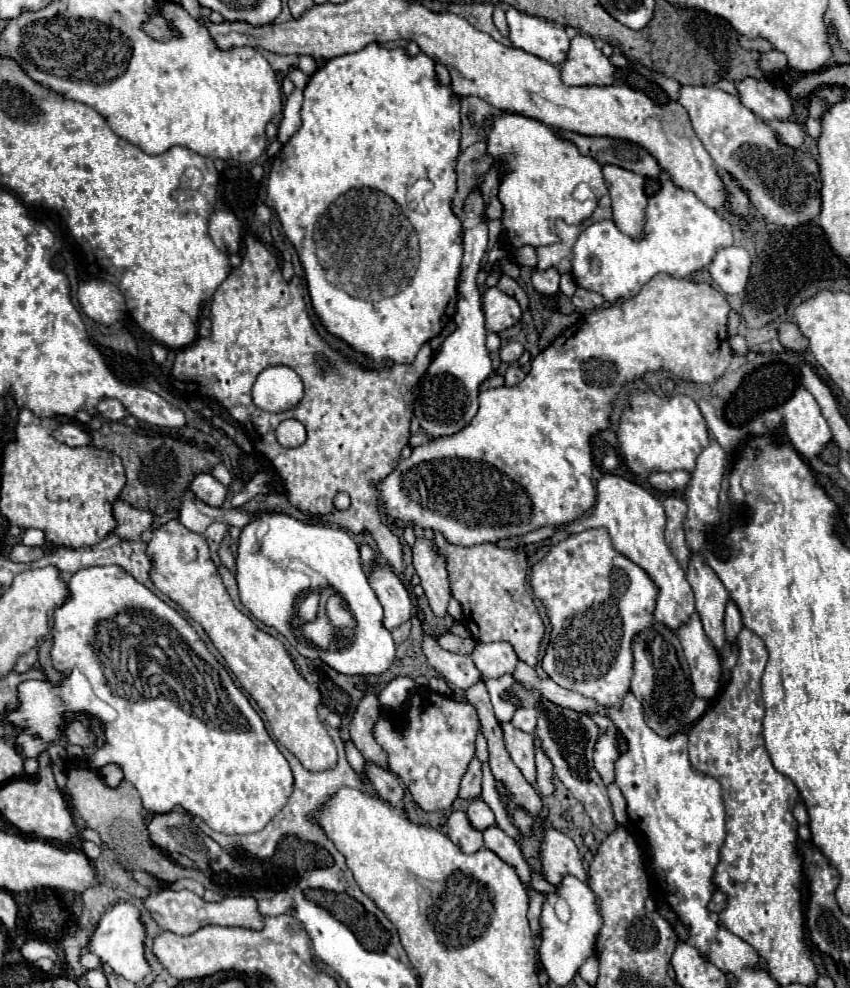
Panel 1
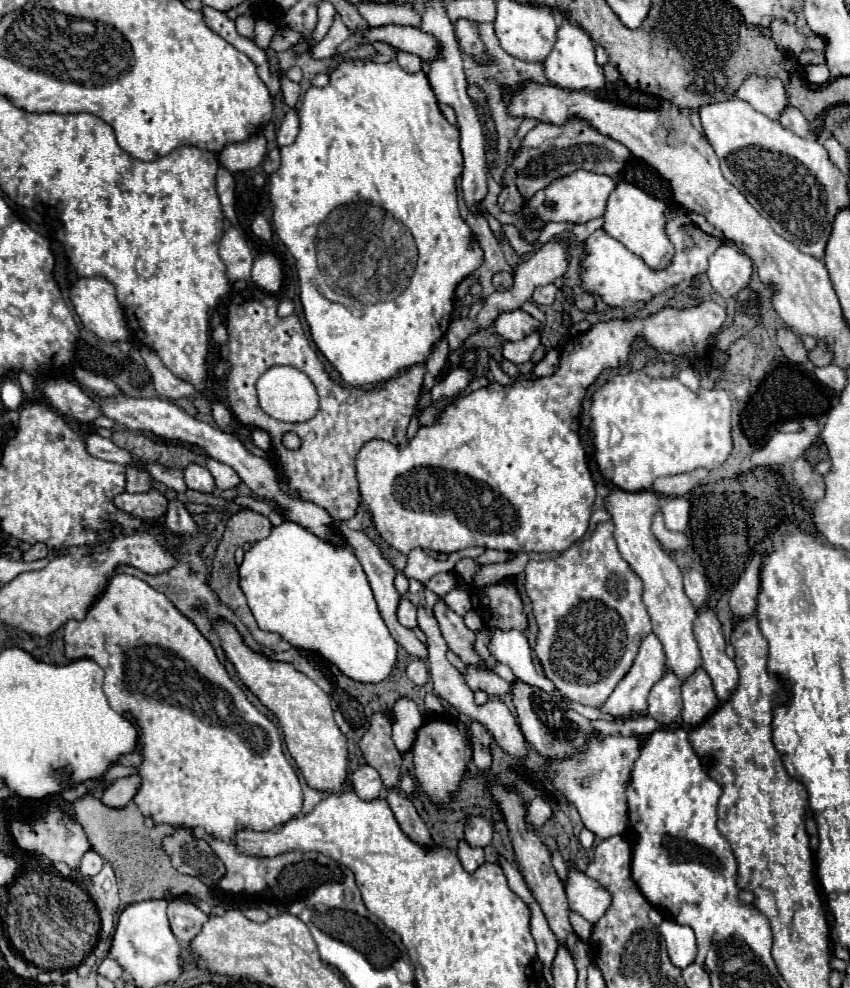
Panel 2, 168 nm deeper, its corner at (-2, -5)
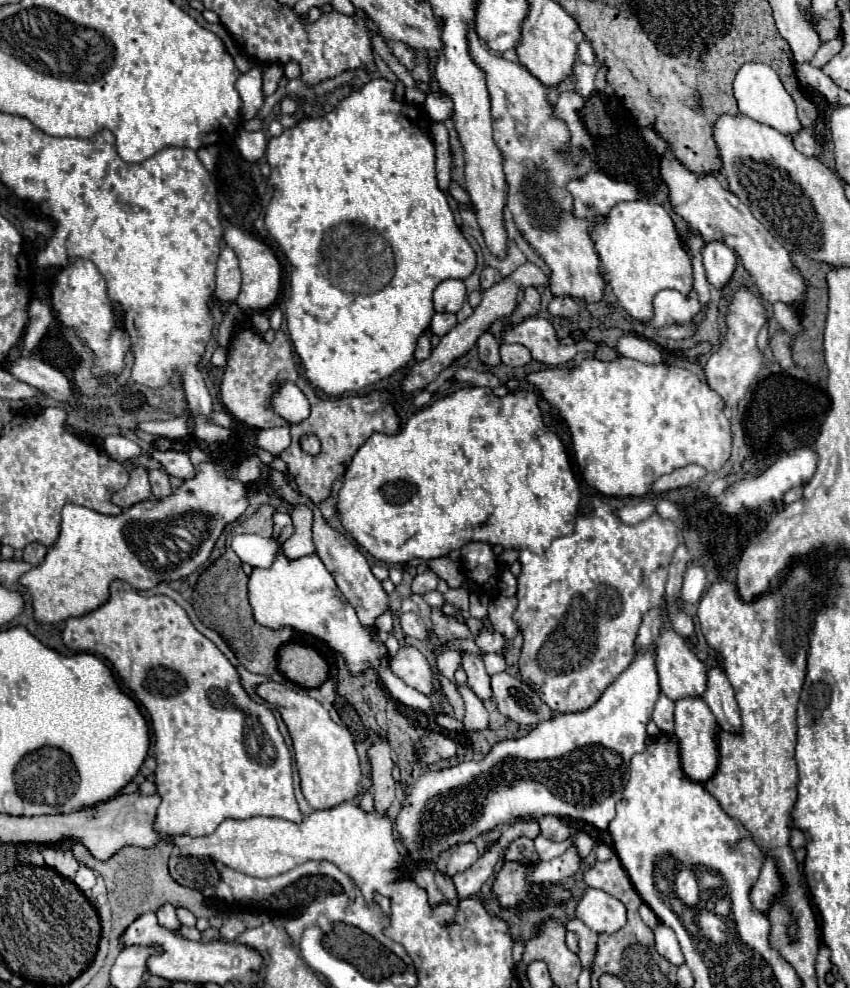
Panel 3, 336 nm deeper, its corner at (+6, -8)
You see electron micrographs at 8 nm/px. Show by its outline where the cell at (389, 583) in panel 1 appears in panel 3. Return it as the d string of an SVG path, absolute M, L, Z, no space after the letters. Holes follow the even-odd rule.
M403 613L401 615L401 627L409 637L415 637L419 641L427 641L429 639L429 631L427 631L423 619L417 613Z

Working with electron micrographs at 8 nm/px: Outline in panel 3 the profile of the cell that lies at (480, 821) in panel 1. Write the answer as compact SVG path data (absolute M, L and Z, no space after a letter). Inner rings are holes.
M475 843L457 845L457 847L451 851L451 855L449 855L445 875L447 875L447 877L459 875L459 871L465 871L467 867L471 867L471 863L475 863L475 859L479 859L479 853L477 853Z

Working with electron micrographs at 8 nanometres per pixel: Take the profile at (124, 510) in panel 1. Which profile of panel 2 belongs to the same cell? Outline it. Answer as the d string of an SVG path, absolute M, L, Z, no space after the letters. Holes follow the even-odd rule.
M157 490L145 492L145 494L119 494L113 498L113 504L127 512L133 518L141 520L159 520L167 512L167 498L159 494Z

